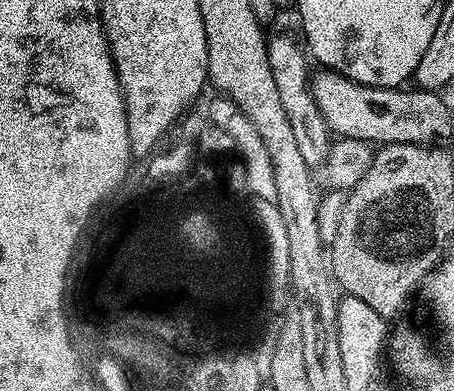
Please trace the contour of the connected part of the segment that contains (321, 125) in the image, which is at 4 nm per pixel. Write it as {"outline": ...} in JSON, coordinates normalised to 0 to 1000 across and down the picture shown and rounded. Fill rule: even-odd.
{"outline":[[[634,90],[597,92],[590,100],[595,187],[604,187],[604,217],[612,225],[612,251],[621,258],[621,279],[630,279],[639,330],[648,330],[648,353],[656,358],[665,412],[674,412],[681,427],[696,432],[711,419],[722,396],[727,338],[687,246],[683,179],[678,182],[681,143],[663,113],[661,120]]]}

